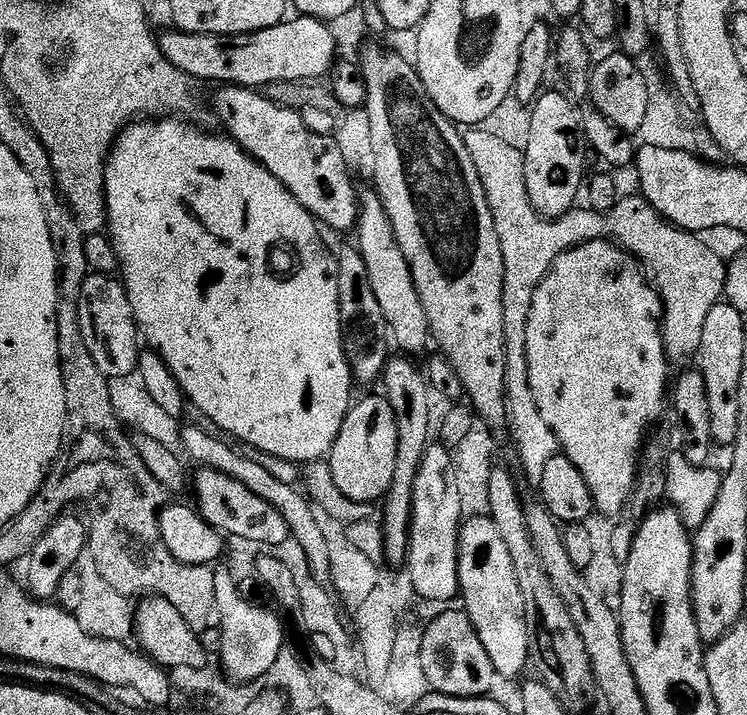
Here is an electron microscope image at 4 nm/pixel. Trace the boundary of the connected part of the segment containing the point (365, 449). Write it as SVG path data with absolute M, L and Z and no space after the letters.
M383 395L368 396L365 400L357 399L348 411L348 416L330 453L334 482L338 482L342 494L354 498L354 502L375 505L383 501L394 482L394 462L398 462L398 422L394 418L394 406L390 406L390 402Z

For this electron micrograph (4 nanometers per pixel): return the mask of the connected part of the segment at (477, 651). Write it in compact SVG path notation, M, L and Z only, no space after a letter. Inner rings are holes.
M463 610L444 612L428 624L428 629L421 635L421 652L424 653L424 664L432 683L429 689L447 696L487 696L498 683L494 662L482 646L482 638L474 630L468 613Z

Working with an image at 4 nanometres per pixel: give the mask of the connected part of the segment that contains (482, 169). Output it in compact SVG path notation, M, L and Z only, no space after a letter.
M472 126L463 133L466 150L470 150L470 158L474 158L474 166L478 170L478 178L482 178L482 186L486 190L486 198L490 202L490 210L494 214L494 226L498 230L498 242L502 246L504 259L504 325L506 326L506 386L504 391L508 398L508 418L512 436L516 439L516 456L524 467L526 475L532 482L538 482L546 471L546 462L554 458L560 451L560 443L556 440L554 430L546 426L546 418L538 414L538 402L534 402L534 394L528 381L528 359L526 358L526 326L530 318L530 306L534 302L534 294L542 282L542 278L552 268L552 263L571 248L585 244L591 240L607 240L611 238L624 251L632 253L641 265L650 273L654 287L660 293L660 301L664 303L662 327L664 330L664 348L668 352L669 361L688 360L697 355L702 342L702 326L706 326L706 314L721 303L724 296L724 283L727 278L726 262L707 248L695 232L683 232L675 228L669 220L663 220L645 200L643 195L625 195L608 212L594 212L587 206L577 206L564 216L545 218L537 212L530 202L530 194L526 190L526 174L524 173L524 153L498 138L497 135L486 134L477 126Z

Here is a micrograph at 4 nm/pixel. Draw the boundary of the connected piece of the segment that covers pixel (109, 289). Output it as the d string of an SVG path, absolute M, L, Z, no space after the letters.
M88 275L80 288L78 307L82 338L86 342L86 350L90 350L98 365L98 370L102 370L102 374L109 380L137 371L140 366L142 337L123 283L115 275Z

